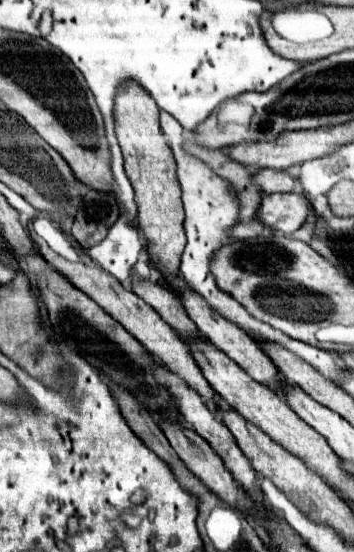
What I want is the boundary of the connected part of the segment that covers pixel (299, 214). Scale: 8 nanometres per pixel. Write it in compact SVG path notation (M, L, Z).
M264 194L258 218L282 234L290 236L308 218L310 206L302 194Z

